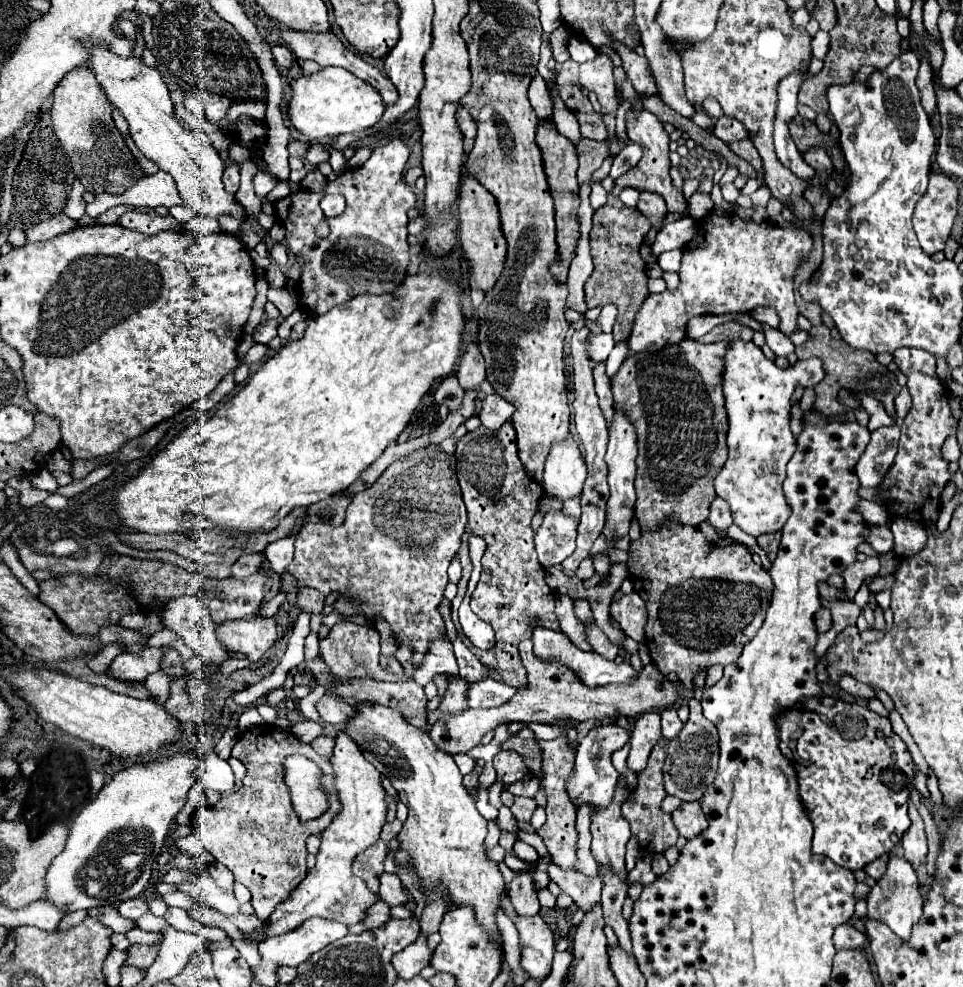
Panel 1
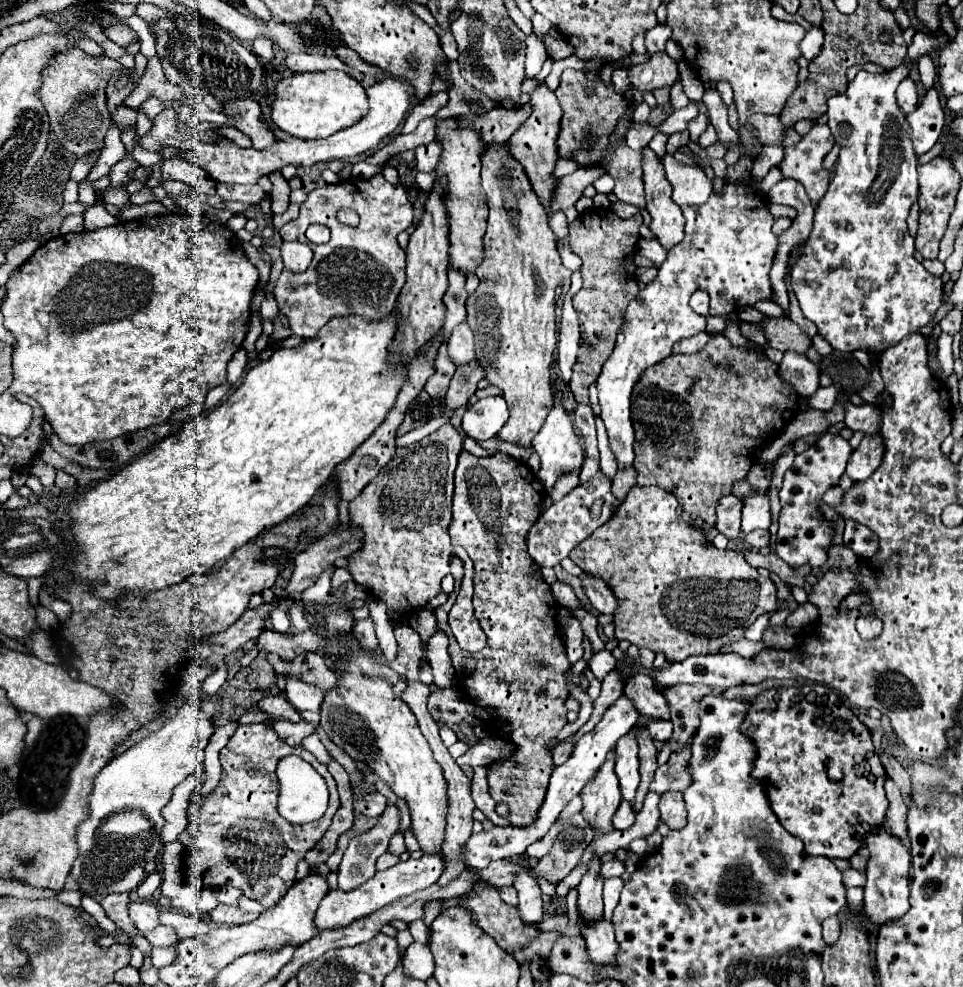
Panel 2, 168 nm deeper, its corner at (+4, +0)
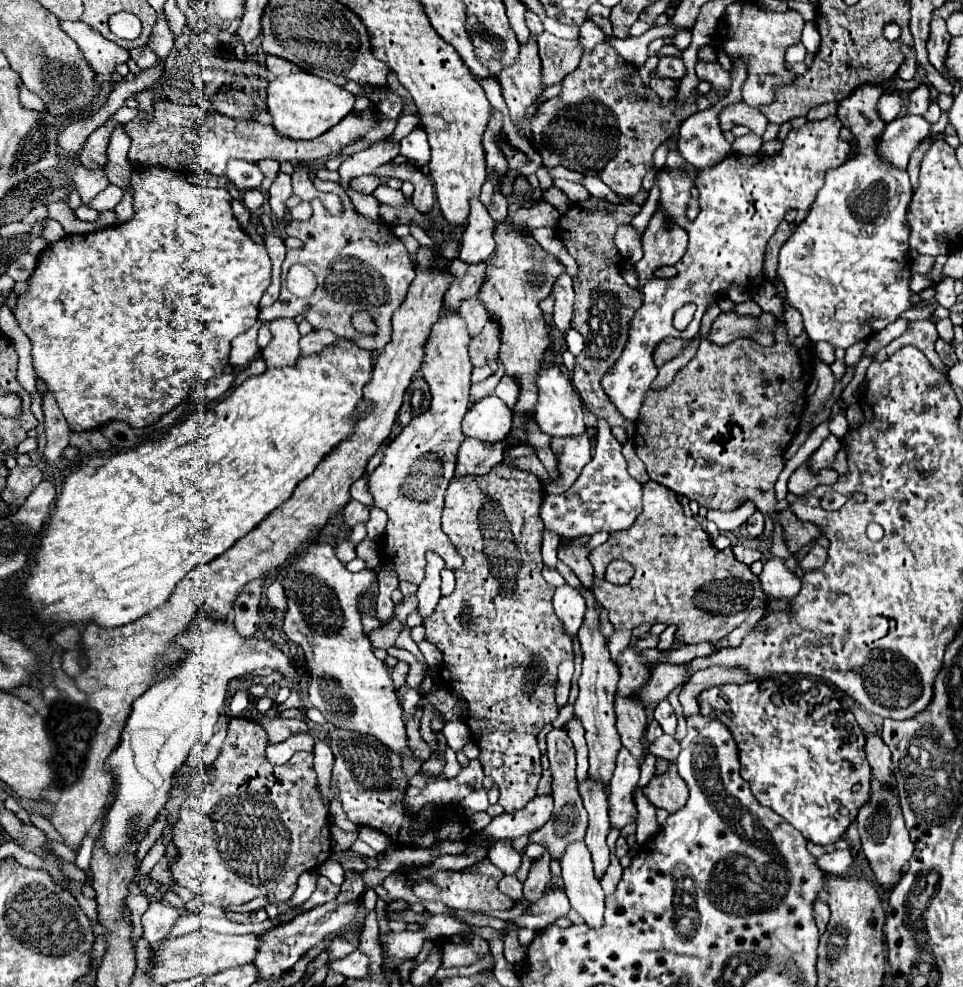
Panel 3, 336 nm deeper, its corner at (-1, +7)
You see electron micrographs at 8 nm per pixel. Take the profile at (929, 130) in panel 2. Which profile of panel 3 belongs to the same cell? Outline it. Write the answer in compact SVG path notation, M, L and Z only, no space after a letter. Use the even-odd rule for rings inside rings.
M905 115L891 121L881 135L881 157L893 161L893 165L905 169L913 149L931 135L933 123L923 115Z

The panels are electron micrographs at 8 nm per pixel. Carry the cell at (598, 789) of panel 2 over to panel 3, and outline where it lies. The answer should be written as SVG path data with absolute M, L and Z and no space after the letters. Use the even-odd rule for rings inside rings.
M581 591L581 595L587 601L587 613L585 613L585 623L579 631L579 641L581 649L585 653L583 659L583 675L579 679L579 697L575 701L575 715L583 719L585 727L585 739L589 747L589 775L597 781L603 783L603 787L609 787L609 781L613 777L615 769L615 757L617 749L621 749L621 739L619 731L615 727L617 717L615 717L615 693L617 693L617 683L619 683L619 671L611 661L611 655L607 651L607 641L599 631L599 609L597 601L591 591Z

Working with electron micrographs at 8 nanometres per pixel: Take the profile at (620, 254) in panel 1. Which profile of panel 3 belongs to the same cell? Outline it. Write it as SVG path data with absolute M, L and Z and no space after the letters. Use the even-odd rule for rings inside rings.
M590 197L579 203L571 203L569 211L561 215L557 225L557 235L565 243L571 257L579 263L579 275L575 277L575 317L573 327L585 337L585 349L575 357L573 369L573 385L581 395L587 409L597 415L605 417L613 427L623 427L629 437L633 437L633 425L625 425L621 421L621 413L613 409L609 397L601 389L601 377L605 369L611 369L613 361L621 355L621 349L627 341L629 321L633 313L641 307L641 293L625 283L621 277L621 269L625 259L619 255L615 247L615 233L619 227L633 221L633 217L641 211L641 206L630 202L614 205L605 200Z

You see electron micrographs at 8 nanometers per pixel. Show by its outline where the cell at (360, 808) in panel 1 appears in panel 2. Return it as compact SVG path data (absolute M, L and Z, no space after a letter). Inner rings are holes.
M310 874L308 878L296 882L288 890L284 900L280 900L274 908L262 912L258 920L254 920L250 924L242 924L242 926L216 926L214 924L210 934L206 938L202 938L202 942L210 942L208 944L208 964L216 970L222 970L236 958L250 954L250 952L280 950L286 944L294 944L294 946L304 944L306 940L310 940L312 936L318 934L316 926L314 926L314 914L316 914L320 900L328 894L328 890L330 888L328 888L324 876Z

